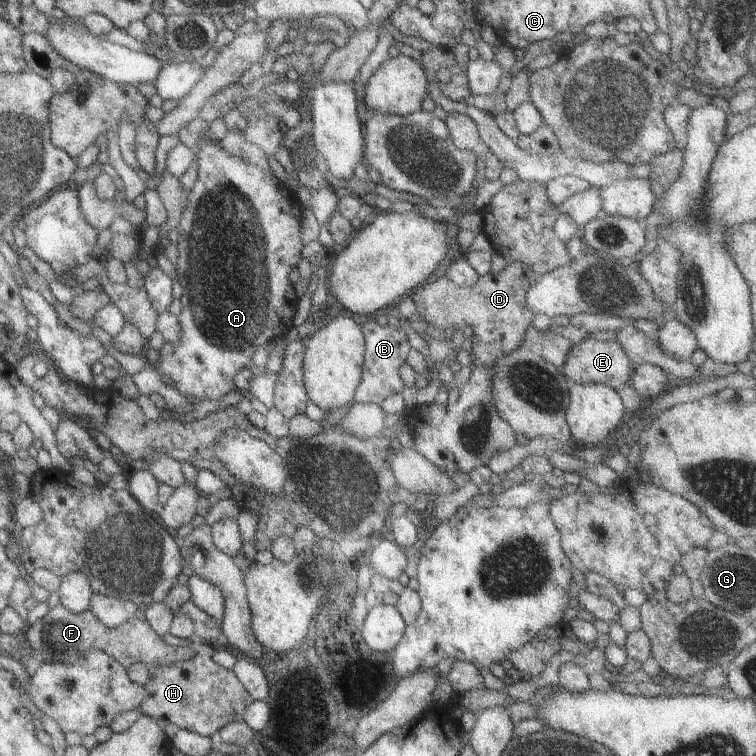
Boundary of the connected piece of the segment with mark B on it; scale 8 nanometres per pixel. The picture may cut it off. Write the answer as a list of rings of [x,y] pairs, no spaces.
[[[369,320],[360,326],[364,335],[364,354],[362,355],[361,377],[353,394],[353,403],[380,403],[391,394],[403,393],[398,368],[404,364],[411,349],[407,336],[401,327],[379,326],[375,320]]]

